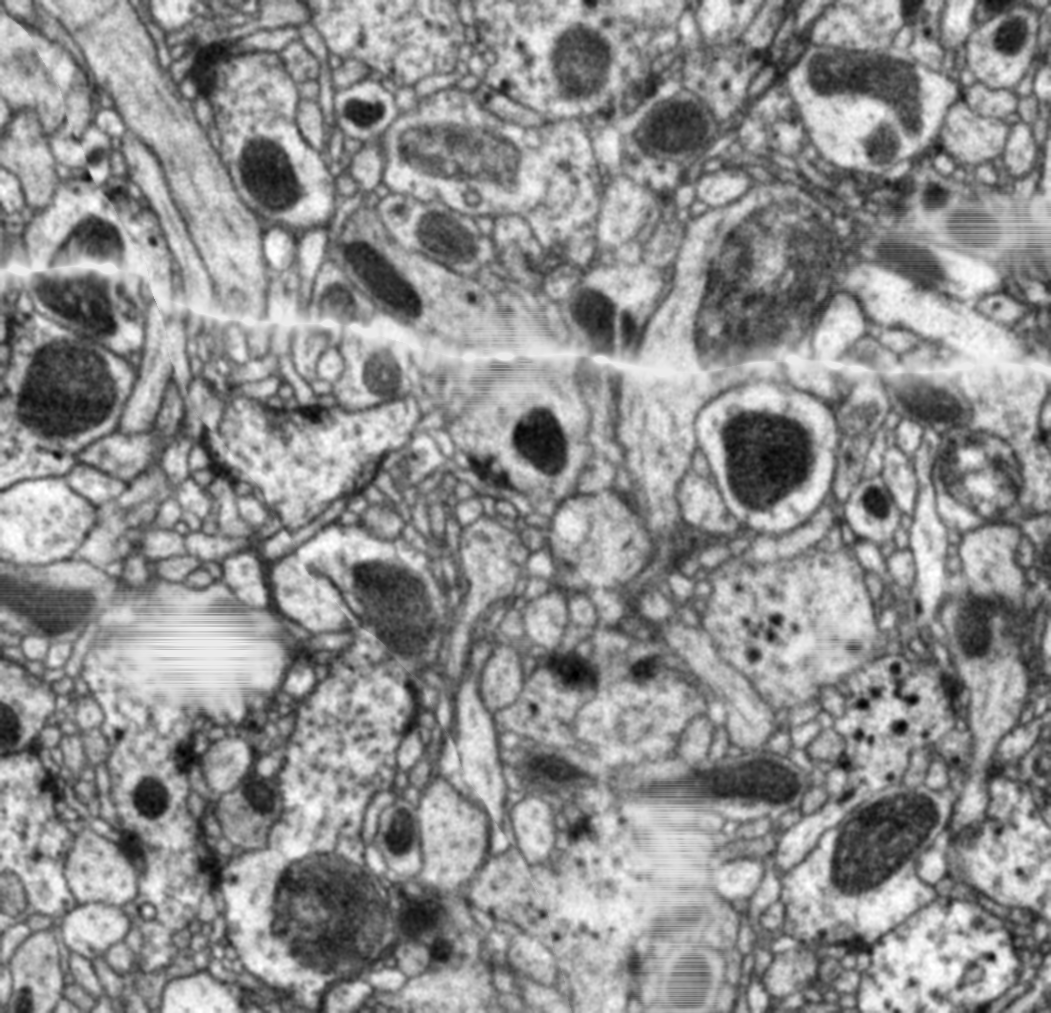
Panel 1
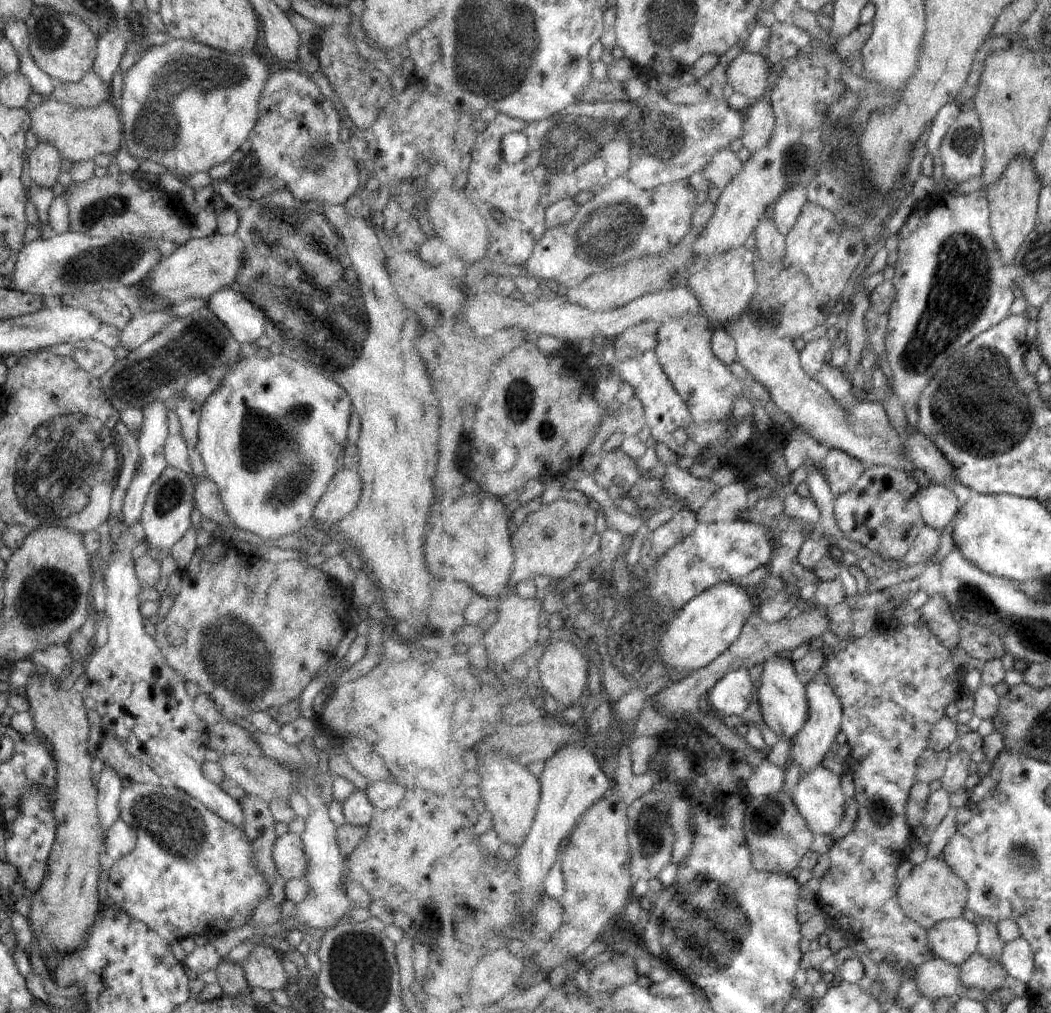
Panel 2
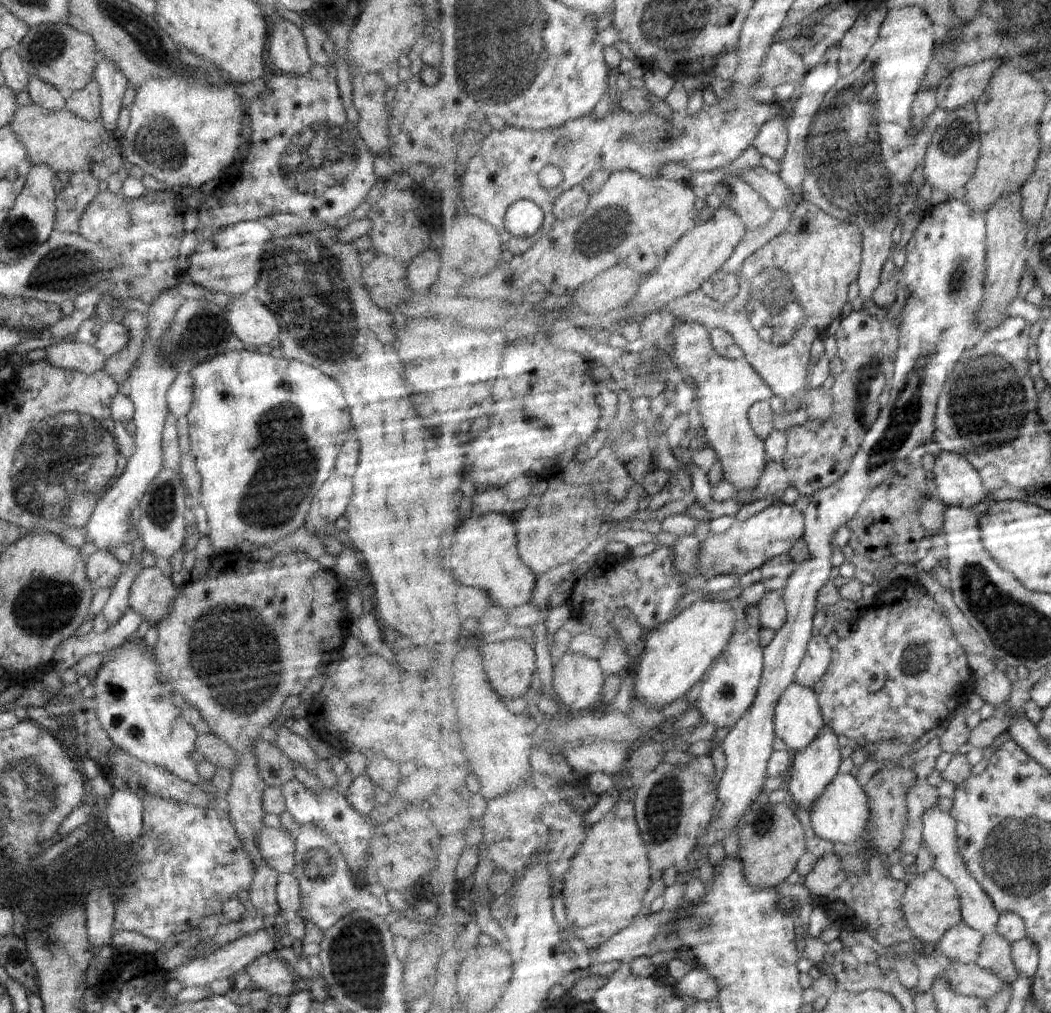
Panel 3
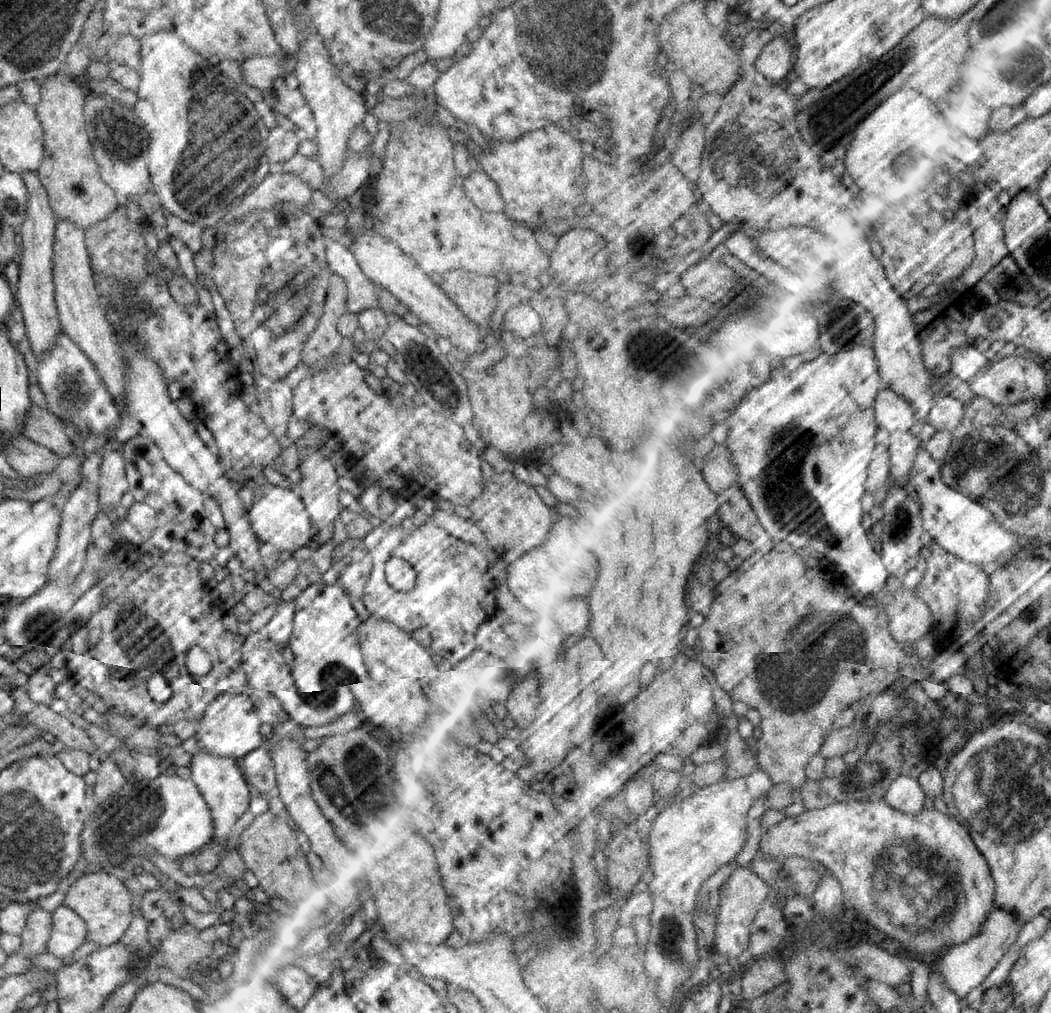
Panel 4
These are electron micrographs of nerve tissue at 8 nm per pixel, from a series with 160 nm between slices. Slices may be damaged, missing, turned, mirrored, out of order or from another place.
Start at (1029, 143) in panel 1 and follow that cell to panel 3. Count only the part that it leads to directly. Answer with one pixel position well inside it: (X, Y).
(32, 220)

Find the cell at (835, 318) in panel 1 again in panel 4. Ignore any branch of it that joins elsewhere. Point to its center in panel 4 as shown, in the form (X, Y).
(792, 333)

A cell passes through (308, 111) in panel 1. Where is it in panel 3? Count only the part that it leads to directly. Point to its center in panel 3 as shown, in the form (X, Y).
(773, 141)

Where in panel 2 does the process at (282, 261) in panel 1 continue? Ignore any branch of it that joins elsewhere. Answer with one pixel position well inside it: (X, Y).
(788, 210)

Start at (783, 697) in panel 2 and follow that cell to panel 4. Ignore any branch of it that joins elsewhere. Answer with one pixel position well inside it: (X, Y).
(229, 728)

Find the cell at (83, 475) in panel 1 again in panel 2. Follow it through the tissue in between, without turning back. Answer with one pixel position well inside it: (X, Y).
(940, 505)

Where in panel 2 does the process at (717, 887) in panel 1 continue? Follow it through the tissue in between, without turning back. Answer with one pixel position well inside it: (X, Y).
(288, 856)

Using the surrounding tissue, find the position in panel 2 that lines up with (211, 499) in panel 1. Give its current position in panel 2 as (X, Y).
(824, 511)

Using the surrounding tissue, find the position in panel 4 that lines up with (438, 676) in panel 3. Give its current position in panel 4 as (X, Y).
(594, 681)

